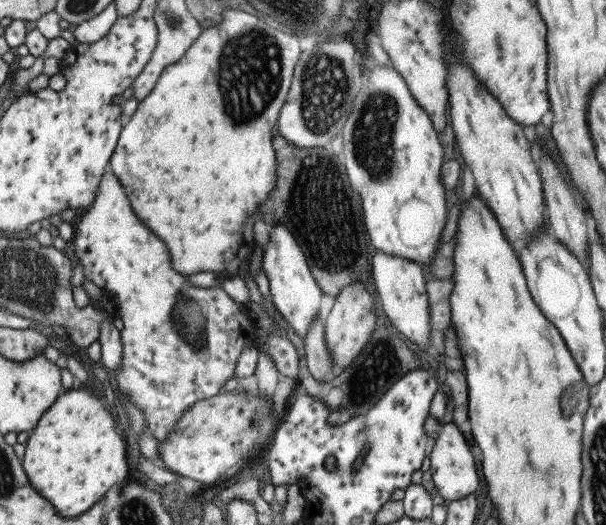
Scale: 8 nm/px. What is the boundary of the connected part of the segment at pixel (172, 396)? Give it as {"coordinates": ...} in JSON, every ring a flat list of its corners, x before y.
{"coordinates":[[109,165,98,184,94,201,86,211,79,212,73,224,75,236,70,241,70,253,74,262,79,260,86,280,114,294,116,311,124,323,121,332,122,364,116,370,119,393,127,395,142,410,147,429,160,445,174,431,178,418,192,405,222,392,226,381,235,376,242,350,252,345,258,326,247,308,234,301,221,286,196,288,182,272,172,269,167,245,154,237,142,221,138,221,124,188]]}

